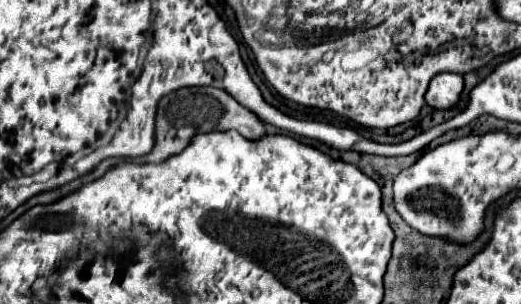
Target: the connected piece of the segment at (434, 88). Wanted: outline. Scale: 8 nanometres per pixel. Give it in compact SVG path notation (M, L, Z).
M440 73L430 81L426 91L426 103L432 109L452 109L462 95L464 79L456 73Z

